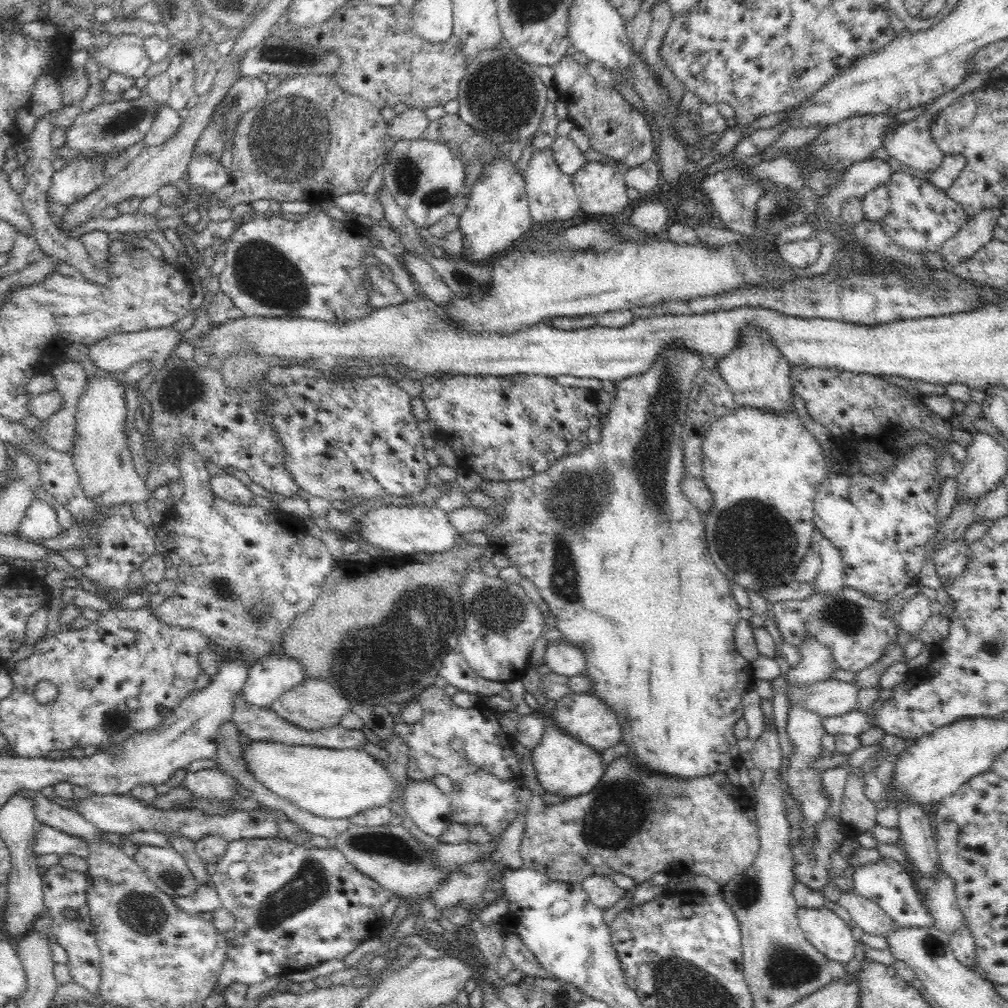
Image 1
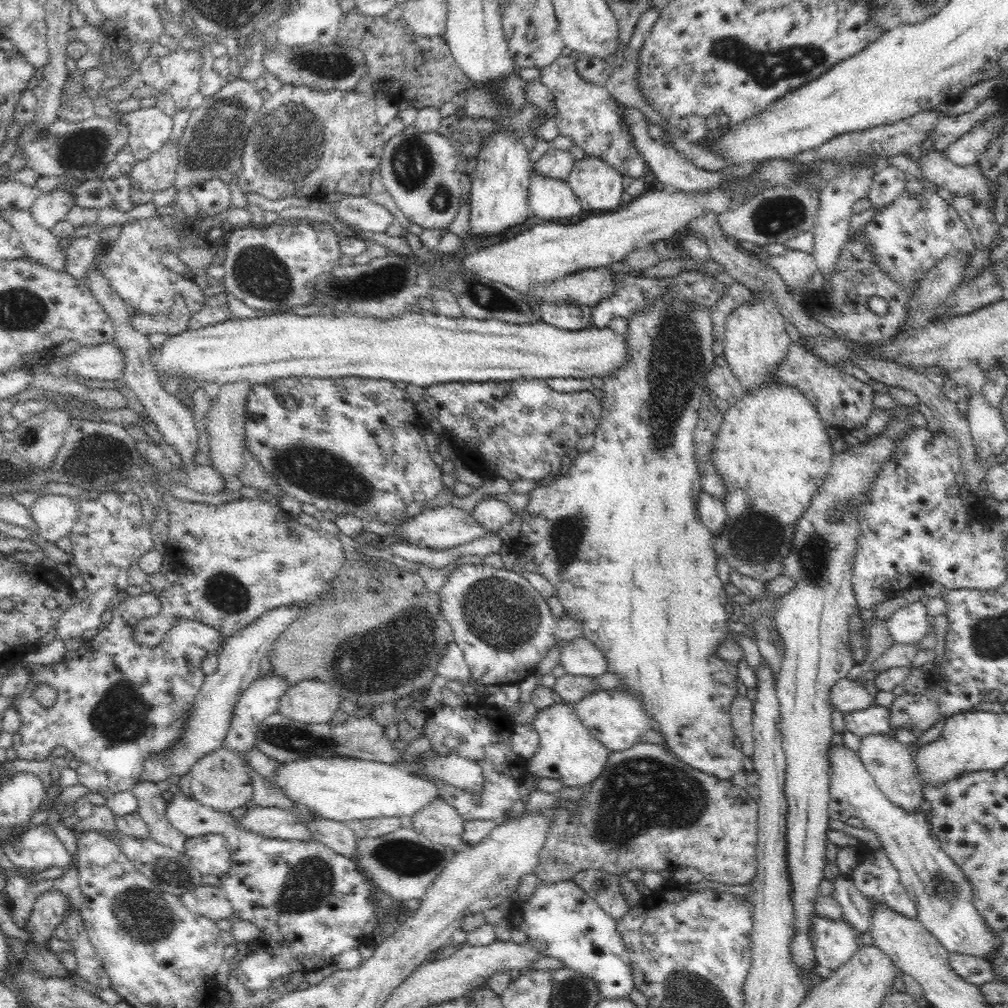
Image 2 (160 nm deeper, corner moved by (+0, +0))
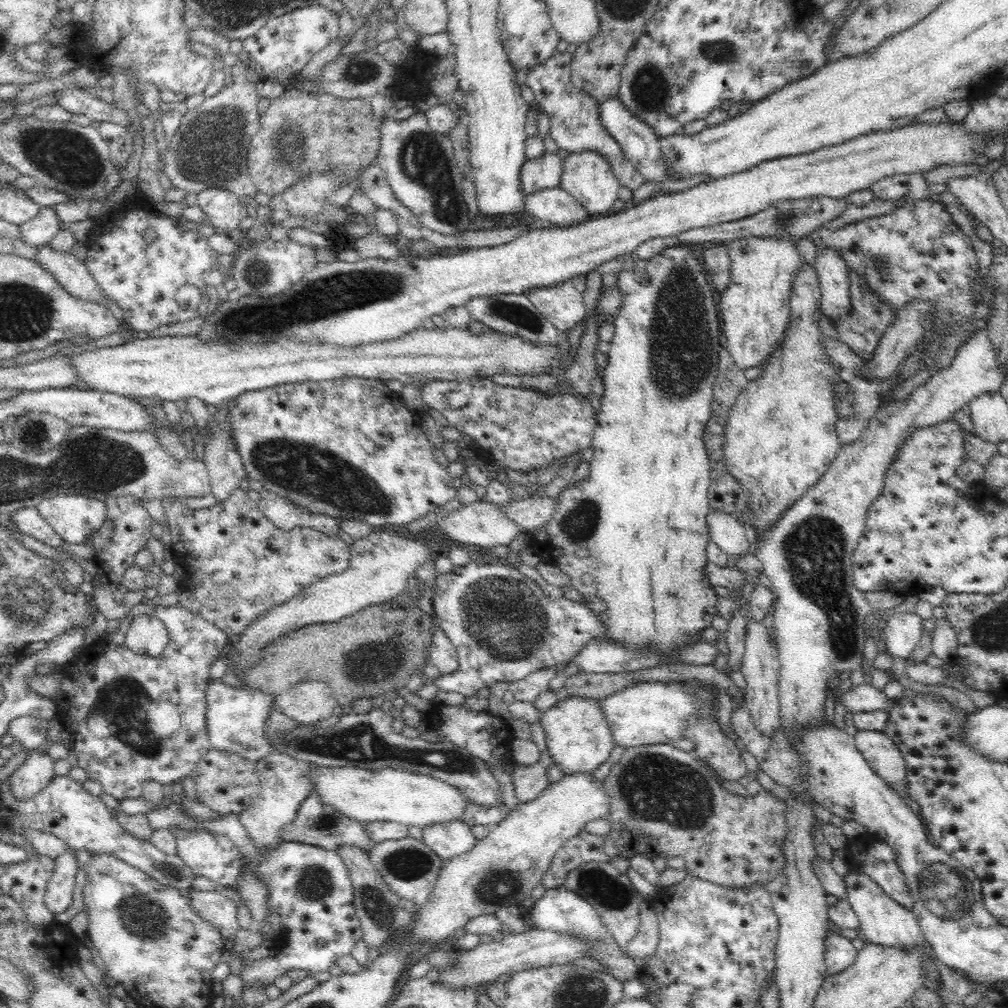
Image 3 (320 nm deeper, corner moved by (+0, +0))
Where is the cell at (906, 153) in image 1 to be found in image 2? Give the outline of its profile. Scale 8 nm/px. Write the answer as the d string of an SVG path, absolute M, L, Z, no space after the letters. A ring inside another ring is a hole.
M915 148L906 153L920 164L923 176L940 188L946 188L952 195L972 197L974 201L986 203L988 209L993 209L994 192L991 192L979 162L955 165L935 149L921 156Z

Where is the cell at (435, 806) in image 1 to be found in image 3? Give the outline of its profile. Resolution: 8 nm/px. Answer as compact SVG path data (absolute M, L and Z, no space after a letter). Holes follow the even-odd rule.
M446 822L423 830L423 841L443 862L470 852L478 842L464 822Z

